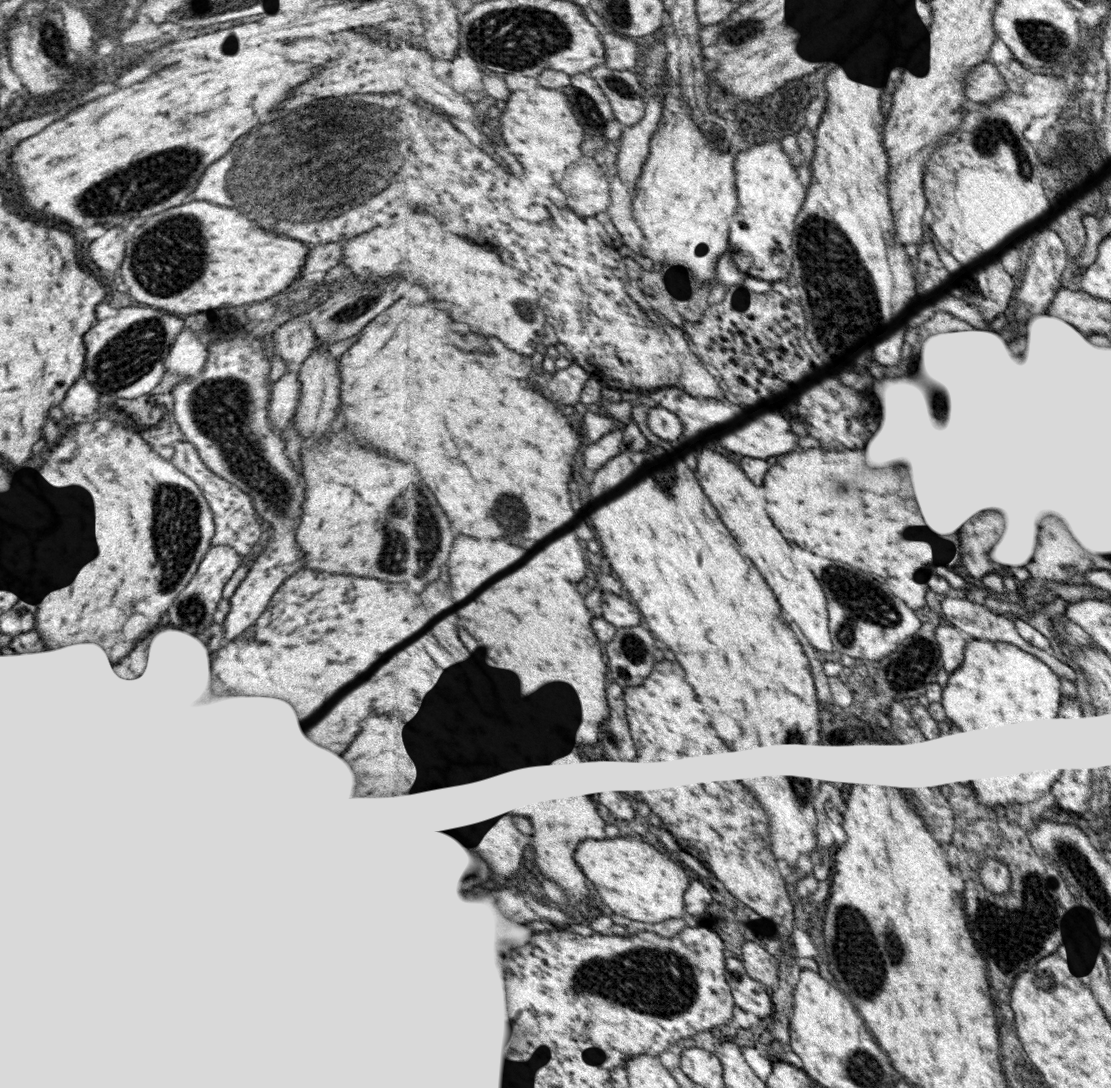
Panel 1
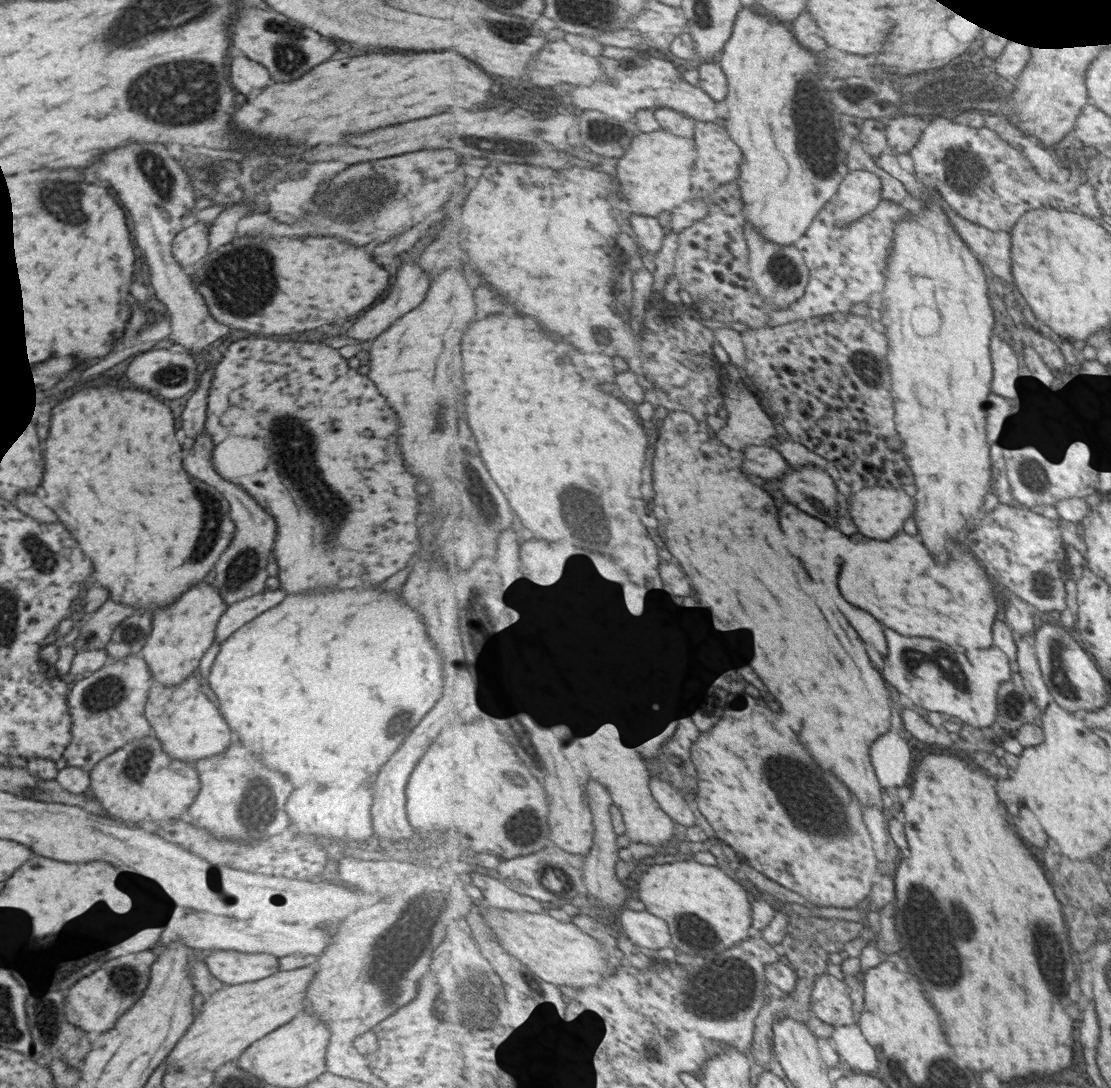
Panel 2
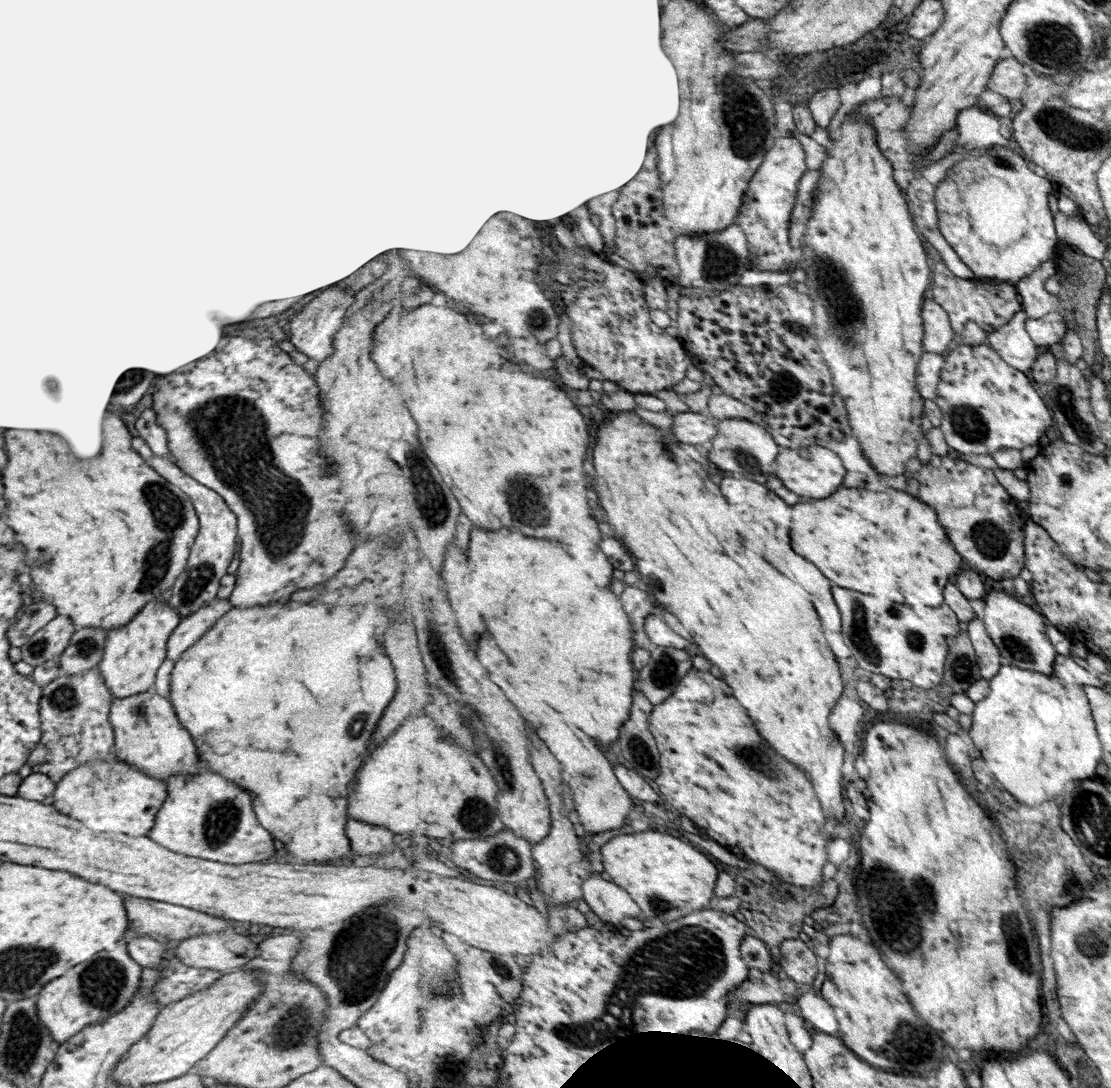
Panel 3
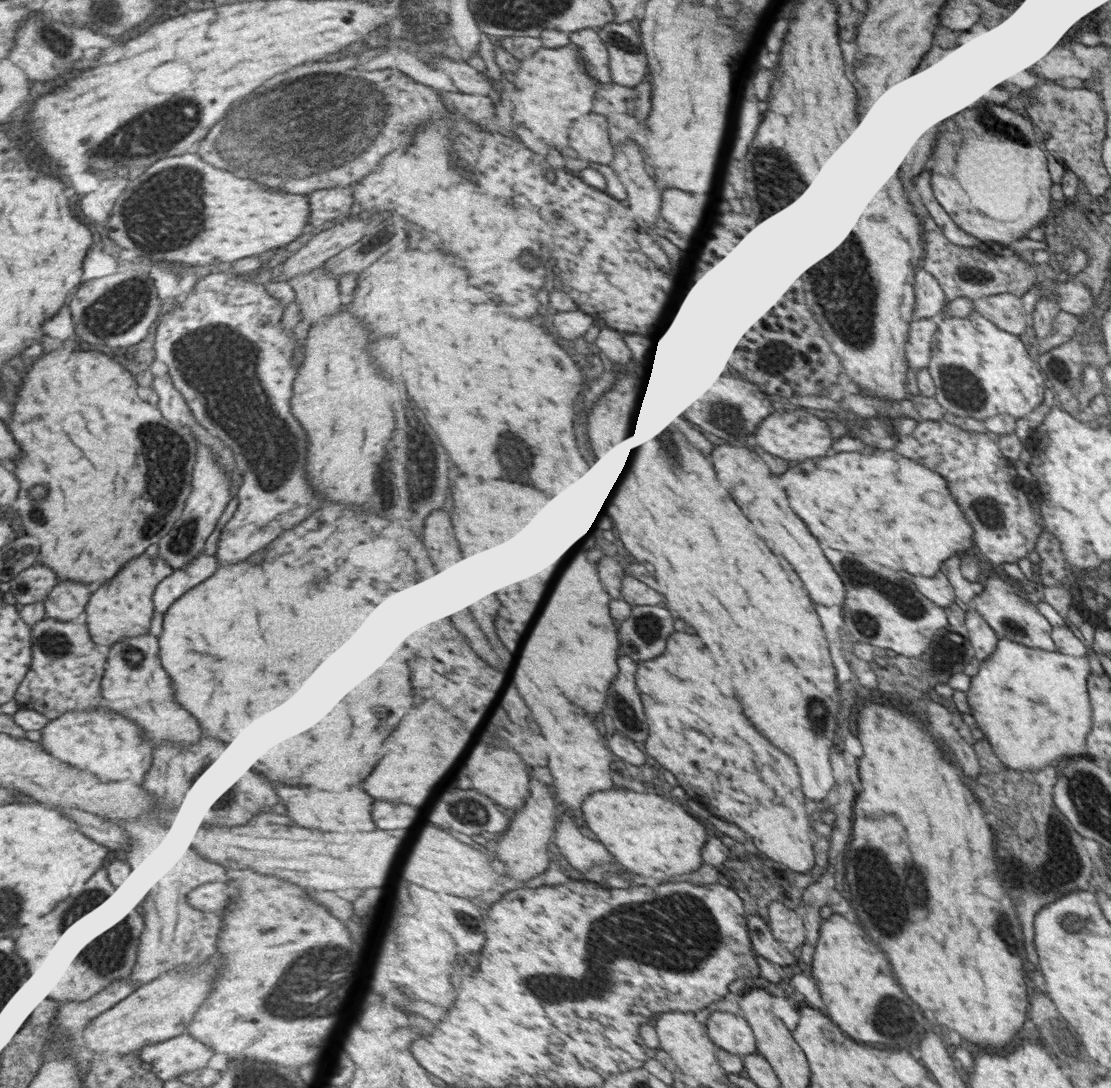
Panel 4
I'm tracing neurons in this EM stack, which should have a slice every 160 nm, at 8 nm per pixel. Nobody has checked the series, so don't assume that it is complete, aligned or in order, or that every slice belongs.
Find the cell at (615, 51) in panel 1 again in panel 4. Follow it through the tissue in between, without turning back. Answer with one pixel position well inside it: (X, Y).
(626, 1)

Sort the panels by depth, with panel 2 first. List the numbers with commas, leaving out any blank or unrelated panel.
2, 3, 4, 1

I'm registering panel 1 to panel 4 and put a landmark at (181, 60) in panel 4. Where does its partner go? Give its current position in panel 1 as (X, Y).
(196, 94)

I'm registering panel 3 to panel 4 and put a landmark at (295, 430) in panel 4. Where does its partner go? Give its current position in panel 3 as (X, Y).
(300, 494)

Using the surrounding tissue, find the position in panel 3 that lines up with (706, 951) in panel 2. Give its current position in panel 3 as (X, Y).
(676, 924)

